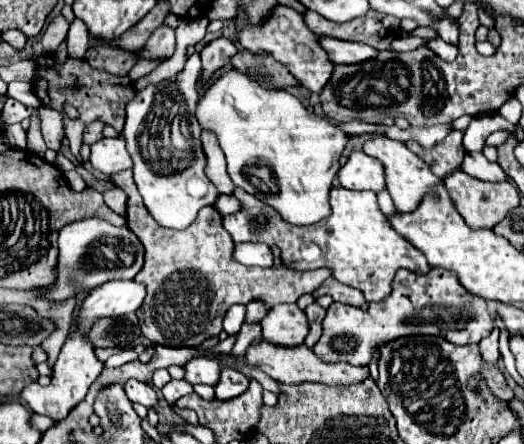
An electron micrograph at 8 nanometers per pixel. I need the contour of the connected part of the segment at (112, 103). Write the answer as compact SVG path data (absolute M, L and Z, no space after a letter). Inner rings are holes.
M43 54L29 58L31 62L35 62L33 86L35 86L35 92L43 106L49 106L49 108L55 108L57 112L61 112L65 136L71 142L71 152L81 162L79 146L81 146L81 134L83 134L85 126L93 120L101 120L103 124L109 124L121 132L123 124L125 124L125 106L127 106L127 102L133 100L135 90L127 76L121 78L121 76L113 76L103 70L95 70L85 60L69 56L63 64L55 62L55 66L49 66L47 58L49 56L43 56ZM65 104L75 106L79 112L79 118L65 118Z

